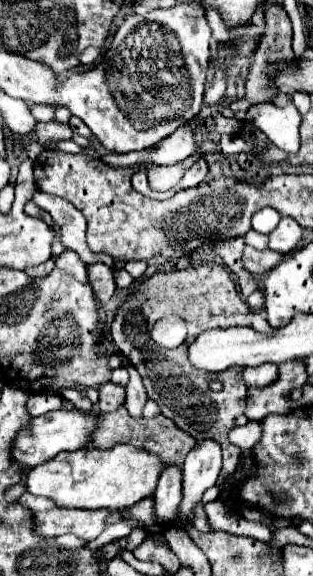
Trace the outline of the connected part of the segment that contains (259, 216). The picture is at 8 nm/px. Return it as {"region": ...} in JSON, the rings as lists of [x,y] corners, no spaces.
{"region":[[[265,207],[253,215],[253,229],[259,233],[271,233],[279,223],[279,213],[271,207]]]}

